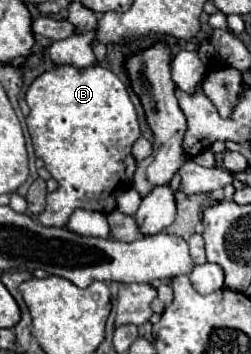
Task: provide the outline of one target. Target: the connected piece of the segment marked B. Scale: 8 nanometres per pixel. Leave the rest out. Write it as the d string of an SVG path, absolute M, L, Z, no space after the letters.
M61 66L35 78L25 100L31 108L27 128L35 154L59 182L59 188L47 194L47 206L39 222L61 228L77 208L103 214L113 212L117 196L131 188L135 172L131 146L141 136L127 86L103 66L85 70Z

